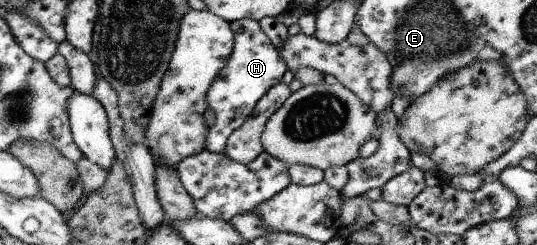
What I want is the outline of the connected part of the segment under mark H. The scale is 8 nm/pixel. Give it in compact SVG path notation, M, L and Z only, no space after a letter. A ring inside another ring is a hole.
M243 18L229 23L233 33L233 53L228 57L216 79L212 81L206 103L215 113L215 123L209 127L204 149L210 153L223 153L228 137L236 131L256 107L256 103L272 88L282 81L287 71L284 59L272 41L261 31L258 22Z

